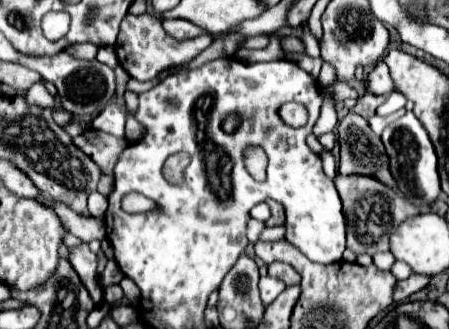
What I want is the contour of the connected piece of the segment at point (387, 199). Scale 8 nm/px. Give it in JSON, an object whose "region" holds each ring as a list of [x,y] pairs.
{"region":[[[336,175],[334,185],[340,193],[342,205],[344,205],[344,217],[346,217],[346,229],[348,229],[348,249],[352,249],[356,255],[360,253],[380,253],[388,251],[388,239],[394,233],[394,229],[410,215],[416,215],[418,209],[410,205],[402,195],[394,193],[392,187],[384,185],[376,177],[368,175]]]}

